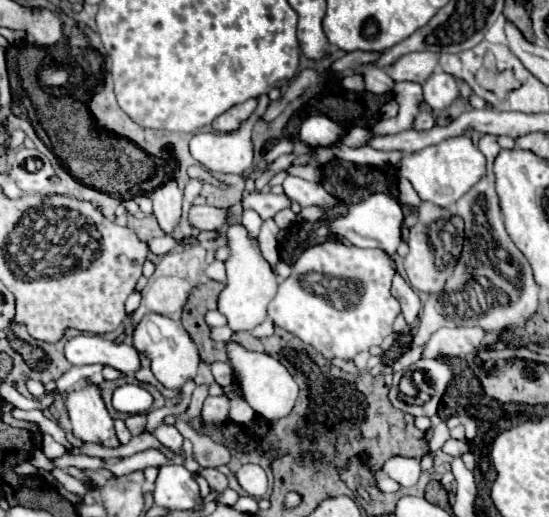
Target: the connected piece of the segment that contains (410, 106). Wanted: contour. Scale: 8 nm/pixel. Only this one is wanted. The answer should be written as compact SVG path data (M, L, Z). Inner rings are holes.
M396 82L396 86L392 88L392 94L394 94L396 102L400 104L400 112L394 118L380 120L372 128L372 132L376 136L400 134L404 130L410 130L416 114L420 112L420 102L424 102L424 98L422 98L422 86L414 84L414 82Z

